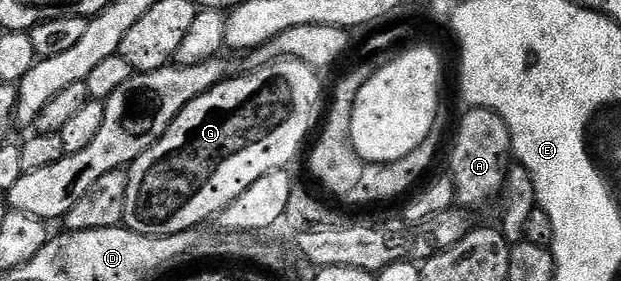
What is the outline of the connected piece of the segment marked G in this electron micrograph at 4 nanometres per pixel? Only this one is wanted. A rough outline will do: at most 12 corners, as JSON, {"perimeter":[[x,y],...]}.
{"perimeter":[[277,59],[196,96],[126,177],[122,223],[193,231],[289,168],[319,72]]}

